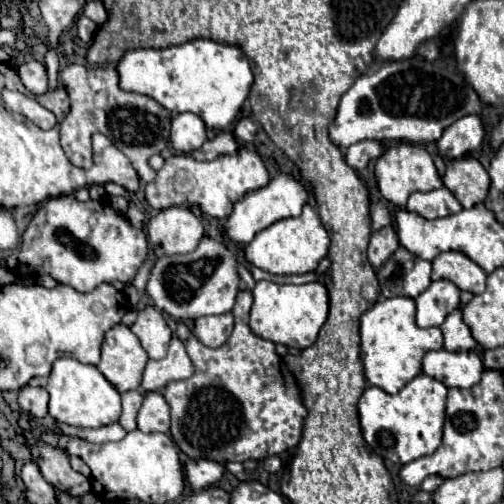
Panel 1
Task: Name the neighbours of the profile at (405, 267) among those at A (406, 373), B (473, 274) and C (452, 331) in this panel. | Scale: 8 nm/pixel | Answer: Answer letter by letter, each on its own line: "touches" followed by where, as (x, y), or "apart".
A: touches (399, 296)
B: touches (431, 271)
C: apart

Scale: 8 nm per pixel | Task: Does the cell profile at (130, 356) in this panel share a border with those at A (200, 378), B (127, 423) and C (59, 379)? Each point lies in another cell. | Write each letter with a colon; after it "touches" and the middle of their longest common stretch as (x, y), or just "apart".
A: apart
B: touches (129, 390)
C: touches (108, 380)

